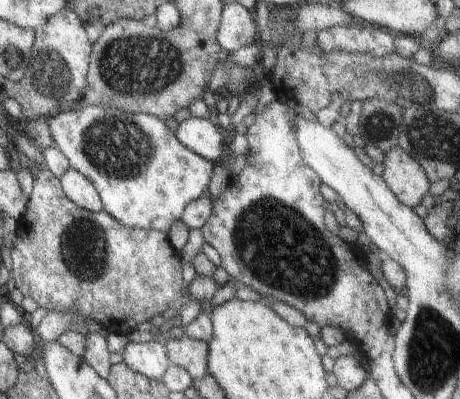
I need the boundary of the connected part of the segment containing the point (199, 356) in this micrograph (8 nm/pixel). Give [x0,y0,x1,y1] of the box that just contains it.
[165,335,208,380]

